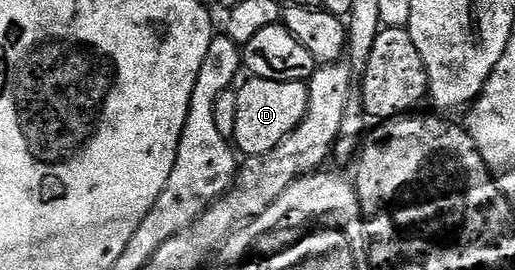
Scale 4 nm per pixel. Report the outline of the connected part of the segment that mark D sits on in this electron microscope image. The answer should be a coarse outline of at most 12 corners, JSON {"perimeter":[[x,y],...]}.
{"perimeter":[[307,82],[237,90],[240,155],[277,148],[307,115]]}

